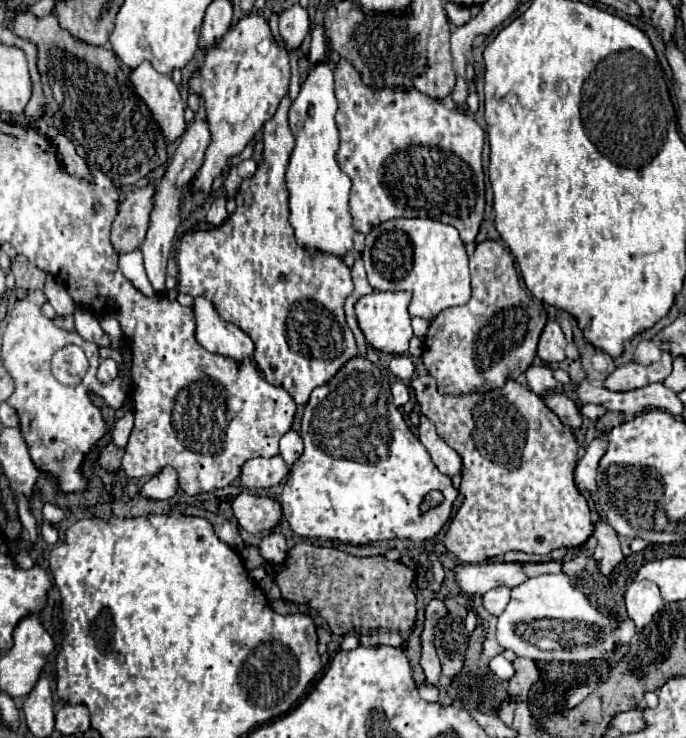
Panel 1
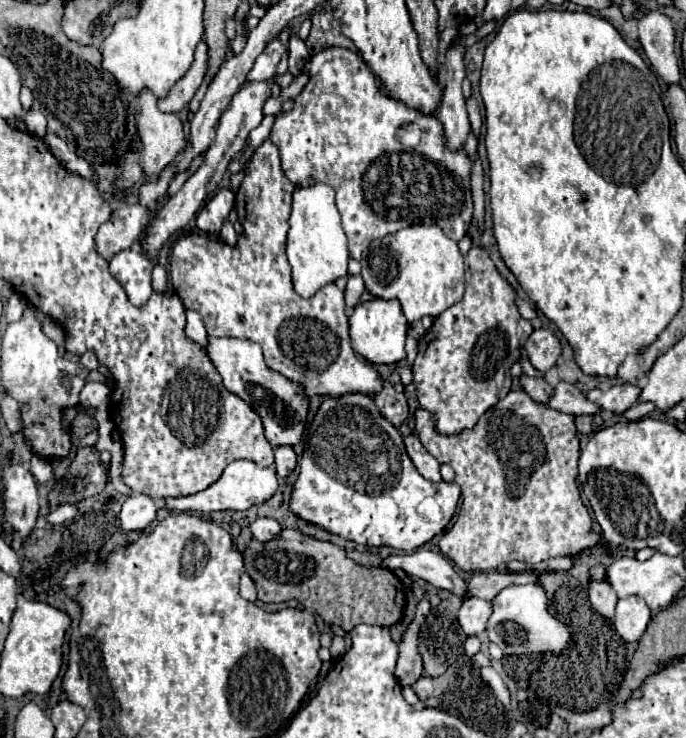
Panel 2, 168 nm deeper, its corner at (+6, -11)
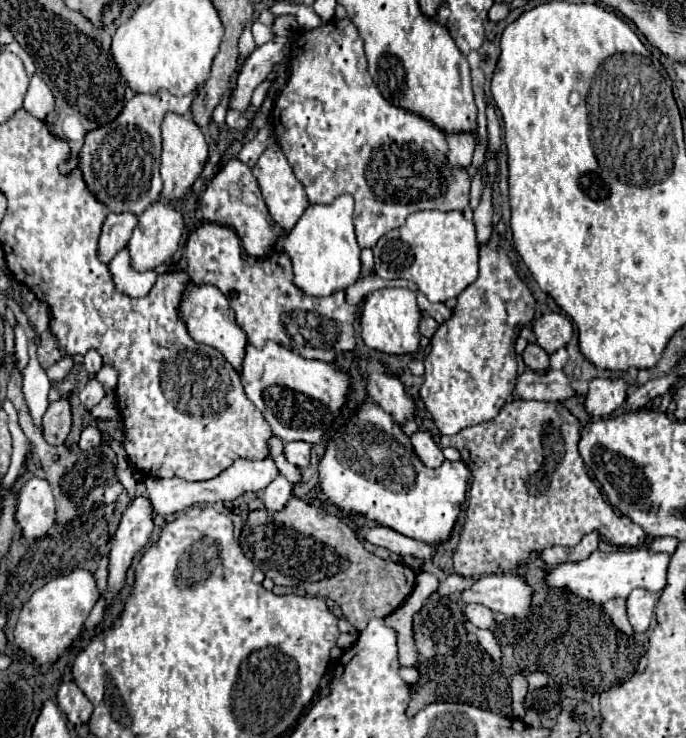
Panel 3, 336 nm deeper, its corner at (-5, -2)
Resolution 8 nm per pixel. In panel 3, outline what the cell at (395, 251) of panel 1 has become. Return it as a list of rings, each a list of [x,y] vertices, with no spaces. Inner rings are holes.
[[[421,210],[407,222],[379,238],[373,246],[375,274],[385,280],[413,280],[431,302],[445,302],[459,296],[477,278],[479,244],[475,240],[475,224],[463,212]]]

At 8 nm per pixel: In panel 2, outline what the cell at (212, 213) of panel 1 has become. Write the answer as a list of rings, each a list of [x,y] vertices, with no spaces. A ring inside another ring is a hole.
[[[226,187],[226,189],[220,189],[198,213],[196,217],[196,225],[200,231],[208,233],[208,235],[218,235],[220,233],[220,227],[222,223],[228,219],[230,215],[230,209],[232,209],[232,199],[234,199],[234,193]]]

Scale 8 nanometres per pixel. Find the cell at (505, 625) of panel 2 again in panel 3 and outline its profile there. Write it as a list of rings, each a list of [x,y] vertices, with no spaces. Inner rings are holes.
[[[491,574],[481,576],[471,588],[461,592],[465,604],[483,604],[493,612],[501,612],[507,618],[525,620],[529,616],[531,588],[521,576],[511,574]]]

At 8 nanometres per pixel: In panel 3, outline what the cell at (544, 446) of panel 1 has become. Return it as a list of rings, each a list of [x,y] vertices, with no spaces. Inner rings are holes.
[[[511,400],[507,402],[501,412],[487,420],[487,422],[481,422],[477,426],[469,426],[465,430],[461,430],[461,434],[455,434],[455,436],[441,436],[441,448],[445,446],[453,446],[461,452],[461,460],[469,466],[471,474],[473,474],[473,482],[471,482],[471,490],[469,490],[469,506],[467,506],[467,520],[465,520],[465,526],[463,526],[463,532],[461,532],[461,540],[459,540],[459,546],[457,546],[457,552],[453,556],[453,562],[455,562],[455,572],[461,574],[461,576],[467,576],[467,578],[477,578],[477,576],[485,576],[485,574],[503,574],[503,572],[511,572],[515,570],[519,564],[523,564],[533,552],[541,552],[549,546],[575,546],[585,534],[597,530],[601,536],[607,536],[607,540],[615,546],[637,546],[637,544],[643,544],[647,540],[647,534],[643,532],[641,526],[635,526],[635,522],[631,522],[627,516],[619,516],[615,514],[613,506],[609,502],[603,500],[601,496],[601,490],[595,486],[595,482],[589,478],[587,470],[585,470],[585,464],[583,464],[583,458],[577,450],[577,442],[579,442],[579,420],[561,404],[561,402],[527,402],[527,400]],[[499,430],[507,430],[509,436],[499,444],[497,442],[497,432]]]

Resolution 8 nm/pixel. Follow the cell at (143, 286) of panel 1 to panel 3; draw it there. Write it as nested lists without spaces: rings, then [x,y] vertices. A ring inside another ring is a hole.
[[[127,248],[121,250],[109,264],[109,270],[111,270],[111,278],[115,282],[115,288],[121,292],[121,294],[127,294],[131,298],[141,298],[141,296],[147,296],[151,286],[155,284],[155,278],[157,274],[153,270],[147,270],[147,272],[135,272],[129,264],[129,252]]]

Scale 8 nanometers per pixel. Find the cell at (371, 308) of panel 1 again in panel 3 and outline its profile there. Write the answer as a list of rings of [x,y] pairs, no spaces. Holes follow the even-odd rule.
[[[381,288],[367,294],[361,310],[361,336],[369,348],[385,354],[411,354],[419,348],[421,312],[415,302],[415,292],[409,288]]]

